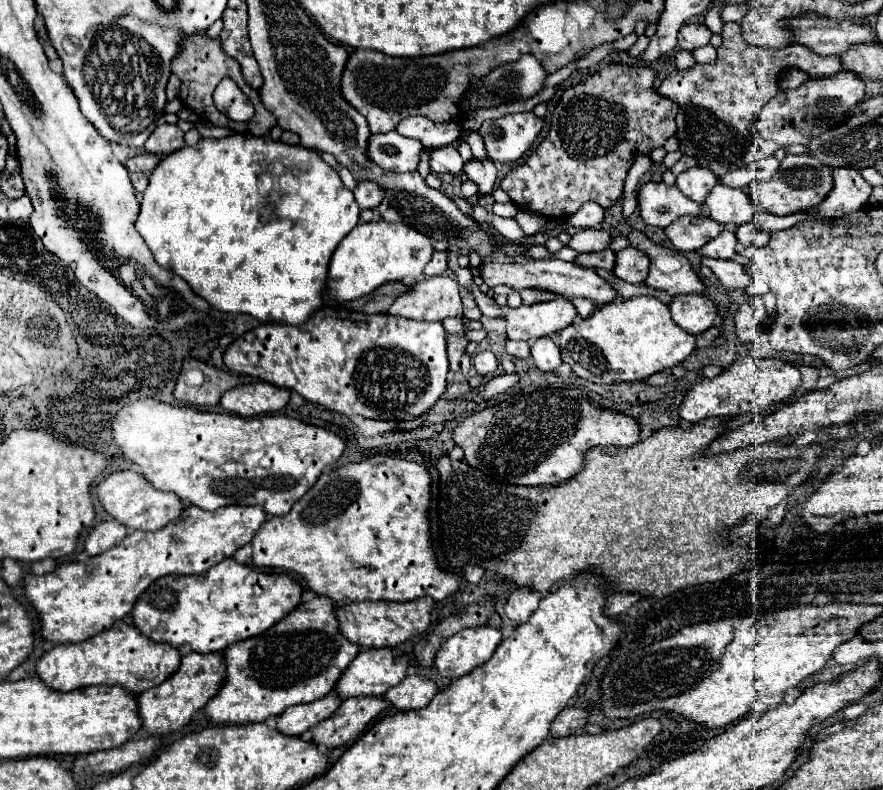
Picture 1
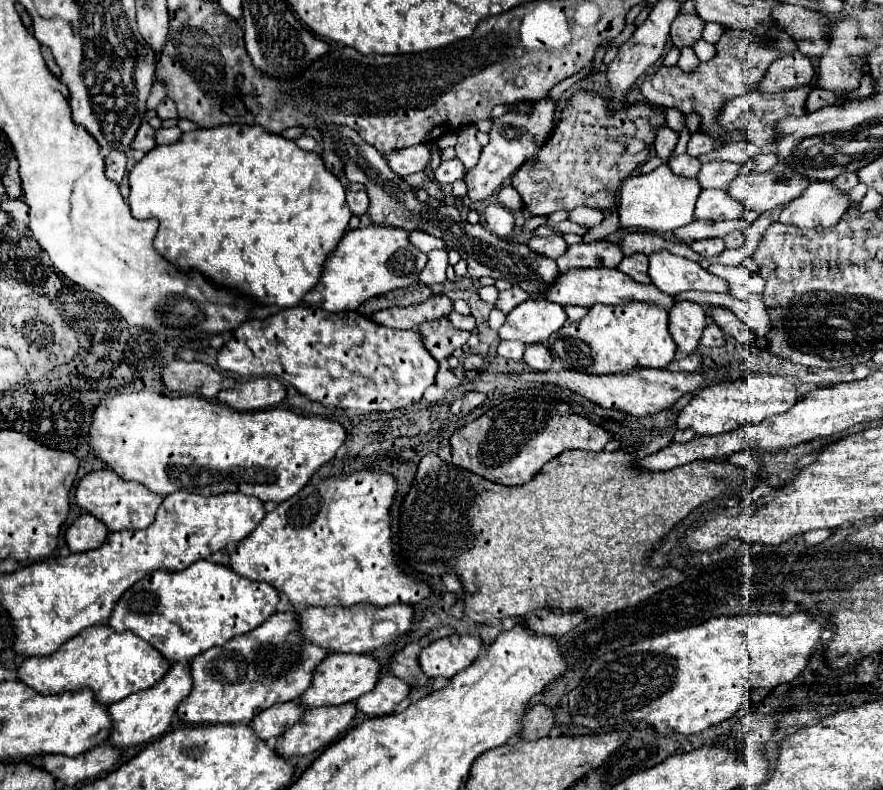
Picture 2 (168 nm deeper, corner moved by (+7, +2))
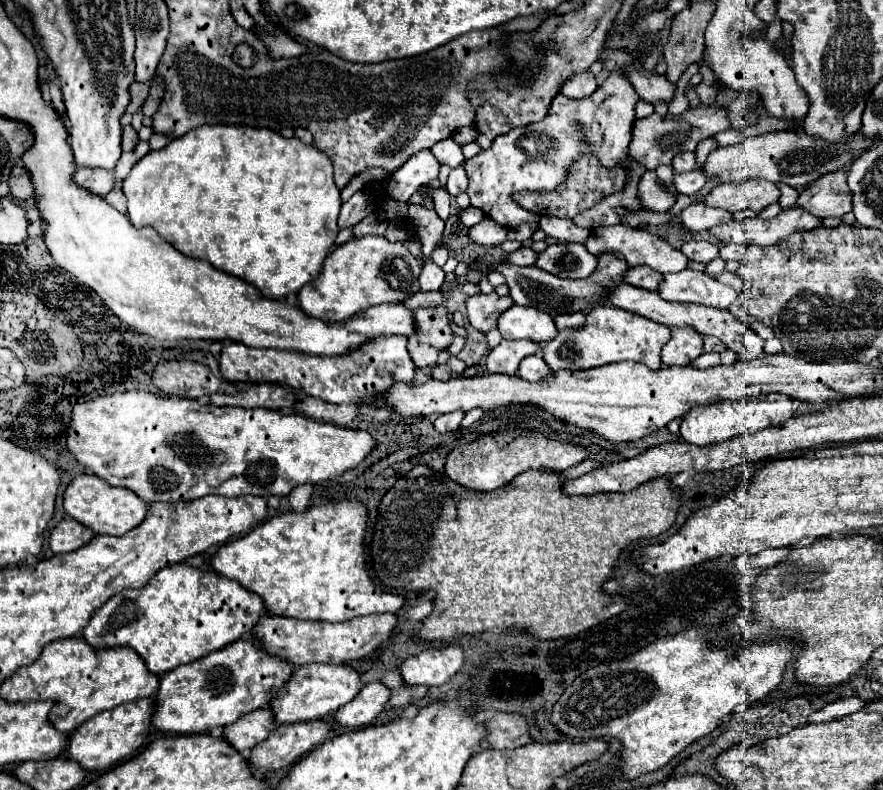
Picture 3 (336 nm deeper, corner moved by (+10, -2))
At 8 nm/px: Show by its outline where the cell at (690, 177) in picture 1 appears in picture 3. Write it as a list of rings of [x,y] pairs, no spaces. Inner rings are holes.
[[[680,152],[680,154],[676,154],[676,158],[672,160],[672,168],[676,172],[694,170],[696,168],[696,156],[694,156],[694,152]]]

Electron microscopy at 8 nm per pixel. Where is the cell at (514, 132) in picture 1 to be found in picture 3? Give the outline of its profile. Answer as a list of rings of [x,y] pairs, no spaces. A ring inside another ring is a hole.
[[[614,70],[606,82],[588,98],[568,98],[558,94],[552,102],[552,110],[542,122],[534,122],[508,134],[496,138],[490,150],[482,150],[474,158],[466,160],[464,168],[470,180],[468,196],[472,206],[480,208],[488,218],[496,220],[500,226],[518,228],[520,224],[528,224],[532,230],[538,230],[540,216],[516,204],[512,200],[514,192],[530,190],[530,192],[552,192],[556,190],[568,176],[568,168],[580,154],[594,154],[604,168],[622,166],[628,172],[628,184],[624,188],[624,196],[614,200],[614,210],[608,212],[584,212],[572,218],[572,222],[580,228],[604,228],[612,224],[622,224],[626,214],[640,212],[640,196],[638,182],[646,168],[638,162],[628,160],[628,144],[632,140],[632,124],[634,124],[634,106],[638,96],[632,90],[628,78],[624,78],[622,70]]]

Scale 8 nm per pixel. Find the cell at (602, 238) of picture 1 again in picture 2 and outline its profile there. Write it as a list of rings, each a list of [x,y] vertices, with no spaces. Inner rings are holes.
[[[533,236],[529,240],[529,246],[533,252],[545,254],[549,258],[559,258],[563,254],[563,250],[569,248],[569,244],[565,242],[563,236]]]

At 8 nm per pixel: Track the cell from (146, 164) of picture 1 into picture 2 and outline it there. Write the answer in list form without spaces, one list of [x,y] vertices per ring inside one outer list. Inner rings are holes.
[[[119,150],[107,152],[107,176],[113,182],[121,184],[125,172],[127,172],[127,156],[123,152],[119,152]]]

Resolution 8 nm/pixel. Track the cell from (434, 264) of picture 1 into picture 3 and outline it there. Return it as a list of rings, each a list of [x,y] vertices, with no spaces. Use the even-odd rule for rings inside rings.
[[[426,262],[420,272],[420,288],[424,292],[426,290],[440,290],[444,284],[444,278],[446,278],[446,274],[440,266],[436,266],[434,262]]]

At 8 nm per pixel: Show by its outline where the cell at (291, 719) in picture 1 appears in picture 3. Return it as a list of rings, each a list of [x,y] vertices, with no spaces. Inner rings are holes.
[[[260,708],[250,714],[244,714],[236,722],[224,726],[222,738],[228,740],[228,744],[244,756],[244,754],[248,754],[248,750],[252,746],[256,746],[256,742],[262,742],[270,734],[272,728],[274,728],[272,714],[268,714],[268,708]]]

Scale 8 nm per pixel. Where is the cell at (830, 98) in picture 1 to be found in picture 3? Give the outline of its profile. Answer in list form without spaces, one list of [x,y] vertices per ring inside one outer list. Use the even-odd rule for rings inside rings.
[[[698,106],[698,108],[688,108],[680,116],[668,114],[664,118],[660,118],[660,114],[654,112],[652,116],[638,118],[634,122],[634,138],[628,146],[628,154],[630,154],[630,158],[642,162],[648,170],[656,170],[658,164],[672,164],[672,158],[678,152],[684,152],[684,150],[694,152],[696,144],[702,138],[714,136],[714,134],[718,134],[722,130],[728,130],[728,128],[730,128],[730,122],[728,122],[726,108],[716,110],[716,108],[710,108],[710,106]]]

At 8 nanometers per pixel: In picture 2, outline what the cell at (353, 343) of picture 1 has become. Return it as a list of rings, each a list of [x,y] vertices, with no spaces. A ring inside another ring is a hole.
[[[297,306],[281,310],[265,320],[247,320],[231,336],[217,354],[221,370],[241,376],[271,376],[289,382],[305,398],[323,406],[337,406],[343,410],[359,410],[363,414],[389,412],[411,406],[421,400],[423,392],[435,382],[437,360],[431,358],[423,346],[417,330],[395,330],[379,326],[359,312],[323,312],[315,306]]]

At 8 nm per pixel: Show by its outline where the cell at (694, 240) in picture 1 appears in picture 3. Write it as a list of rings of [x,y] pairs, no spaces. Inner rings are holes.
[[[800,206],[782,210],[772,220],[762,220],[760,216],[746,218],[742,222],[732,220],[730,224],[716,226],[716,230],[708,230],[722,242],[734,242],[734,244],[758,244],[758,246],[770,246],[784,238],[788,238],[794,232],[806,232],[820,226],[820,218],[812,218],[812,214],[804,214]]]

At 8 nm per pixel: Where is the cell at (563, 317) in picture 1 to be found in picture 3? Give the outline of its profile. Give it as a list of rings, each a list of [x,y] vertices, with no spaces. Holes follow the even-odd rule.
[[[510,306],[500,318],[498,318],[498,330],[502,338],[506,340],[532,340],[532,342],[548,342],[552,340],[558,330],[550,314],[544,314],[536,308],[526,306]]]

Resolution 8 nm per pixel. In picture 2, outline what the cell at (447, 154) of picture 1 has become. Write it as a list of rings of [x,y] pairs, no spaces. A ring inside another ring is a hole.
[[[457,158],[441,162],[437,166],[437,170],[435,170],[435,180],[443,182],[443,184],[451,184],[451,182],[463,178],[463,176],[465,176],[465,168],[463,168],[463,164]]]

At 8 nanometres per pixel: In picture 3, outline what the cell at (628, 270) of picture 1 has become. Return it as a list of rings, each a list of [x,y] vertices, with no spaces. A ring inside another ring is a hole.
[[[638,266],[638,268],[630,268],[626,272],[626,278],[624,278],[628,284],[636,286],[636,288],[644,288],[644,290],[658,290],[660,282],[662,282],[662,274],[660,272],[654,272],[652,268],[648,266]]]

